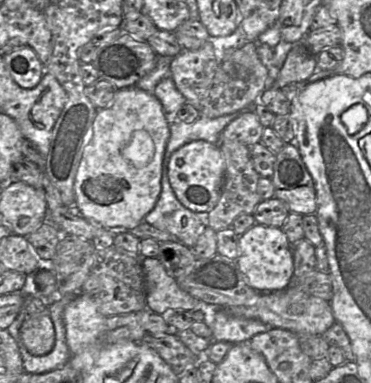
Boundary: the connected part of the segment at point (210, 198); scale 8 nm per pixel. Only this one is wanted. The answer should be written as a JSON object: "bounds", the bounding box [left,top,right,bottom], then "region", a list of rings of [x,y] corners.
{"bounds":[168,140,225,213],"region":[[[196,140],[173,152],[168,163],[168,177],[176,197],[186,208],[196,213],[209,213],[219,201],[225,169],[220,145]]]}

